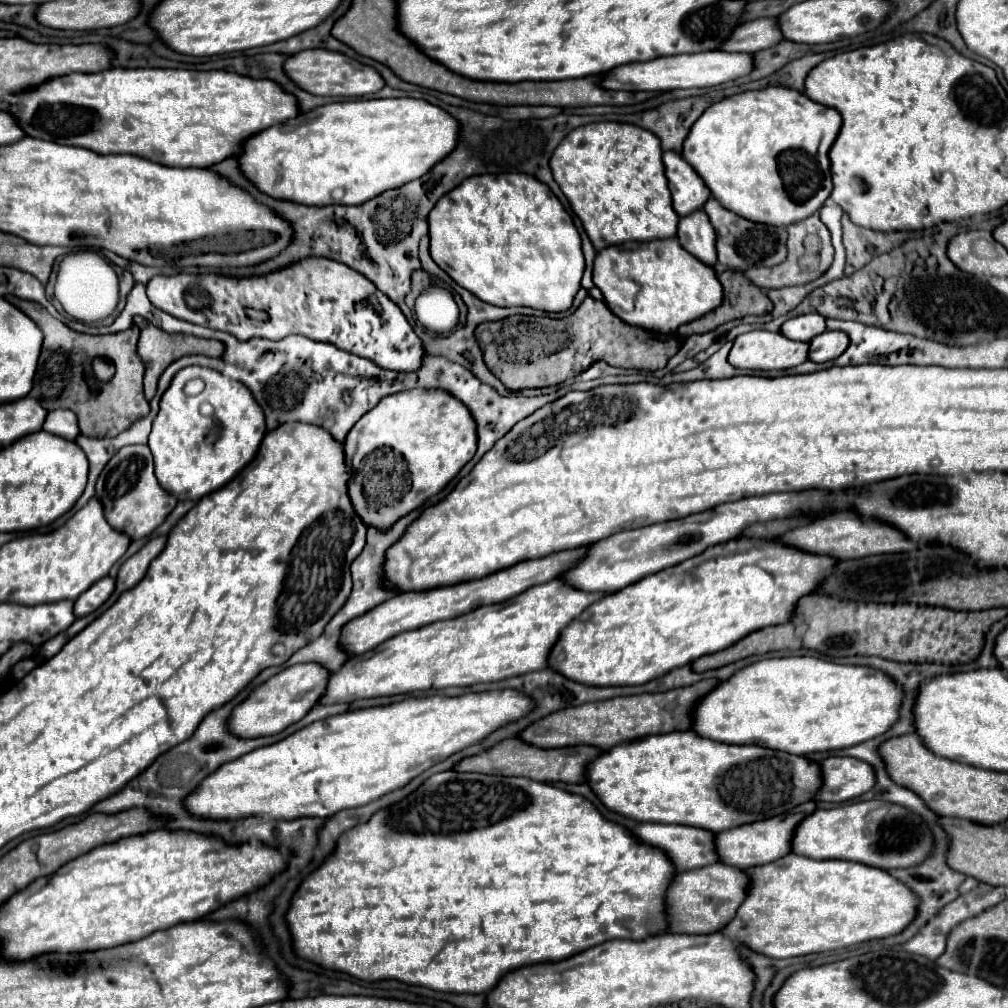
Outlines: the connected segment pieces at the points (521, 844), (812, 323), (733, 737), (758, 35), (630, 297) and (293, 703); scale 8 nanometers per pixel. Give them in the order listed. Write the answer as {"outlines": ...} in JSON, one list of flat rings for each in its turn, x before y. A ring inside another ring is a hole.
{"outlines":[[[449,770,429,776,415,792,411,792,397,804,377,810,365,824,357,824,355,828,343,832,337,840,333,854,329,854,323,860,323,864,317,870,313,870,295,890,295,896,291,898,287,910,287,926,293,938,293,952,299,958,315,962,327,970,339,970,365,982,399,980,409,986,425,986,435,992,485,994,495,988,503,974,515,968,539,962,559,962,615,938,643,940,659,934,667,926,663,914,663,896,671,876,673,866,661,850,635,842,629,830,605,820,589,800,577,794,569,794,549,784,541,784,527,778,461,772,455,774,453,770]],[[821,314,795,316,795,318,789,318,787,322,783,322,783,326,781,326,783,336,787,336,791,340,801,340,801,342,809,342,825,330,827,330,825,318]],[[811,656,767,658,737,670,731,678,713,688,713,692,697,704,697,724,693,724,693,732,701,738,713,738,727,744,757,744,803,756,811,752,849,748,887,732,897,722,901,700,903,692,881,670,831,664]],[[759,18,759,20,751,20,751,22,743,22,739,24,731,34,729,40,725,40,725,44,721,44,719,50,725,52,759,52,765,48,771,48,773,44,781,42,783,36,777,30,777,20,773,18]],[[677,236,599,250,593,282,603,292,607,308,623,322,657,332,675,332,681,324,711,312,723,300,723,288,715,270,685,252]],[[297,664,281,670,279,674,271,676,267,682,259,684,229,716,229,730,233,736,243,738,257,738,257,736,271,736,283,732,289,724,301,720,321,698,327,686,327,670,317,664]]]}

